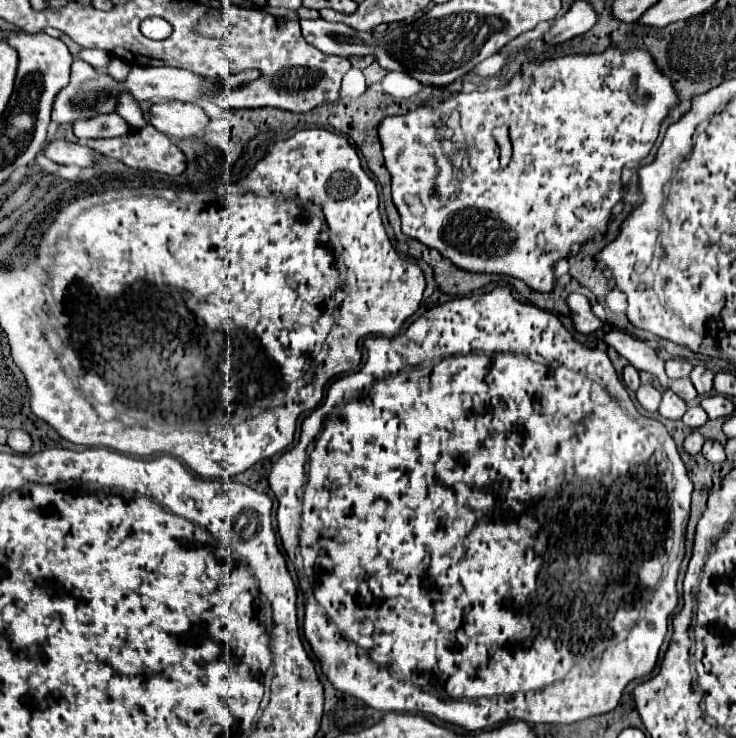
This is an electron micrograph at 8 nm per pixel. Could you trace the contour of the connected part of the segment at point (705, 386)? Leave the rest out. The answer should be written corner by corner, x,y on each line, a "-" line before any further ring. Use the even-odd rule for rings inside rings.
696,365
690,373
690,381
696,387
698,395
708,395
712,391
712,379
714,379
714,373
704,365

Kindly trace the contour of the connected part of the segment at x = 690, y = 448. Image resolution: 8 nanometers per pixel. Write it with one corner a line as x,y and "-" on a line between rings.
690,433
684,441
684,451
688,455
698,455
702,451
702,445
704,445
704,437
700,433

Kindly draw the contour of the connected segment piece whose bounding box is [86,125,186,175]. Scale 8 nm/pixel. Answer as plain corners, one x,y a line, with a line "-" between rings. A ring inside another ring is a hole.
146,125
144,129
134,129
128,135
114,137
114,139
88,139
86,145
134,169
148,169
148,171
158,171
166,175
180,175
186,169
186,157
176,147
176,143
170,137
164,137
160,131
152,129
152,125

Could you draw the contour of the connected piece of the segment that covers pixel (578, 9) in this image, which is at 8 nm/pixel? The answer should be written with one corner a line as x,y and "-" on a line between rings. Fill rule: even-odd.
576,1
568,13
554,21
554,25
542,35
544,43
558,45
586,33
596,23
596,13
586,1

